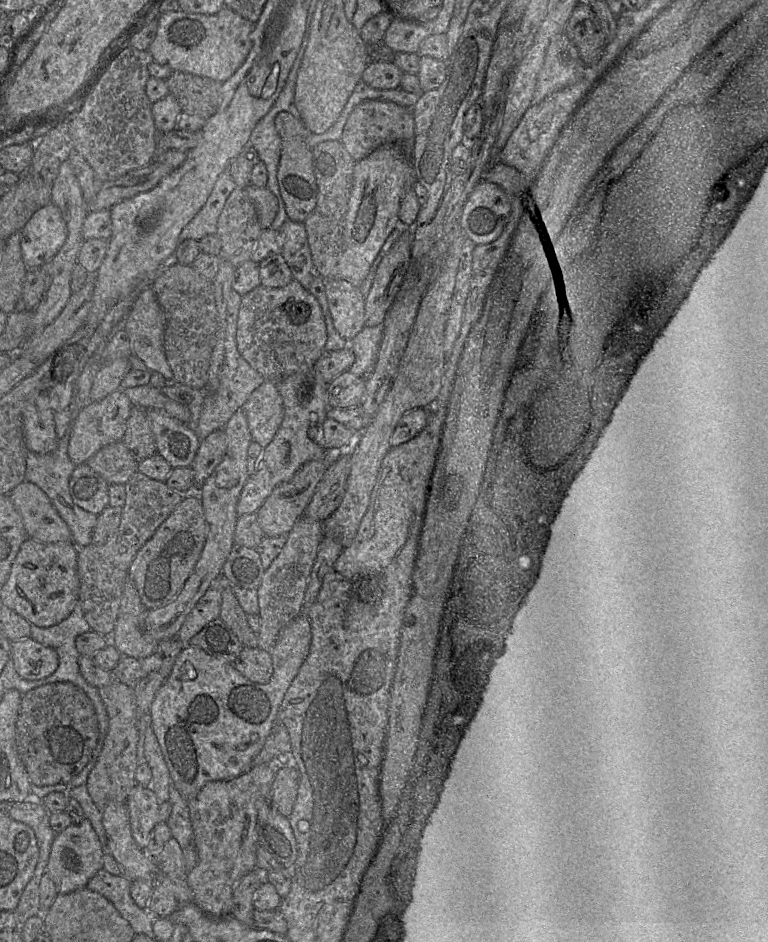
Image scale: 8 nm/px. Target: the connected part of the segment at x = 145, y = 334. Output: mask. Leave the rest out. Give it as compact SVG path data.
M150 287L136 299L126 319L125 330L130 338L131 354L143 361L149 371L172 379L164 350L165 324L163 310Z

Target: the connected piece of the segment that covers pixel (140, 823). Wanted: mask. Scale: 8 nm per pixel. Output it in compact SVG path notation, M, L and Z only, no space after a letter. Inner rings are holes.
M136 784L126 804L133 839L140 848L145 849L151 831L160 822L158 798L150 788Z

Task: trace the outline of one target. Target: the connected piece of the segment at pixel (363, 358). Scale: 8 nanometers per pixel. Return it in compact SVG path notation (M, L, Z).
M383 325L365 326L361 332L348 341L347 348L355 354L355 361L348 369L351 373L366 377L372 372L382 337Z

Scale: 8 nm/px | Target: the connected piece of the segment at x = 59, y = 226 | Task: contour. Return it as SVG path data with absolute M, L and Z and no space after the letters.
M53 203L37 210L20 232L21 254L29 269L50 261L67 238L66 222Z

